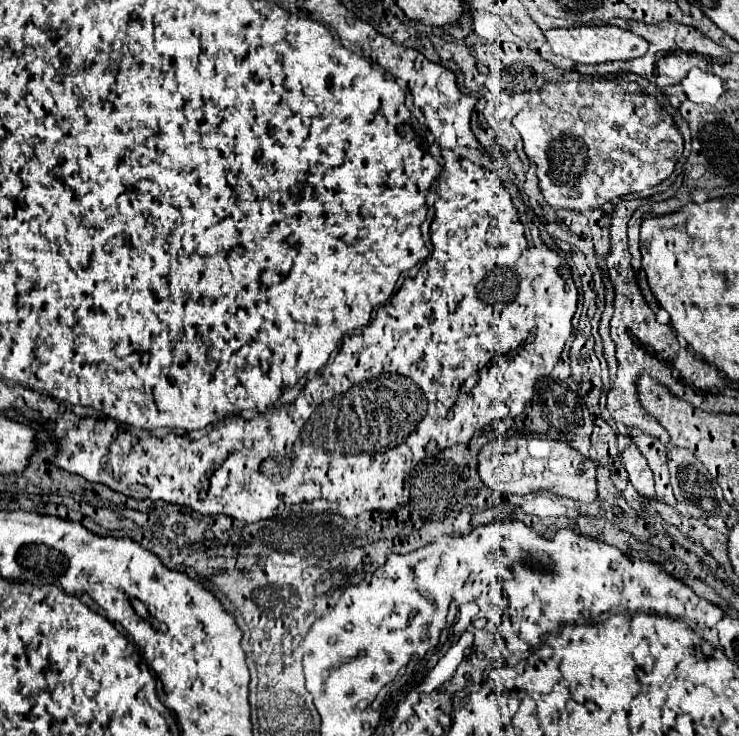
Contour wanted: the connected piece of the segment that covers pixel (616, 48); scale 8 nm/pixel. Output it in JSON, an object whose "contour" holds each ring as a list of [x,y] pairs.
{"contour":[[[617,26],[555,28],[555,30],[547,30],[545,38],[555,56],[569,58],[575,64],[603,64],[603,62],[615,62],[615,60],[635,60],[647,52],[647,42],[641,36]]]}

